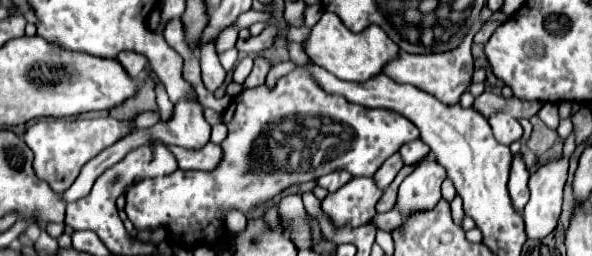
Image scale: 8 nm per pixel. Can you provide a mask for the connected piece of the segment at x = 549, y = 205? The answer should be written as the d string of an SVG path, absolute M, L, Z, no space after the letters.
M574 132L564 141L563 147L563 156L560 160L540 166L528 180L528 188L530 188L532 196L530 196L530 202L524 208L524 224L526 224L526 234L532 240L548 236L558 224L558 218L560 218L560 212L562 212L564 184L566 184L566 178L568 178L569 159L576 149Z

